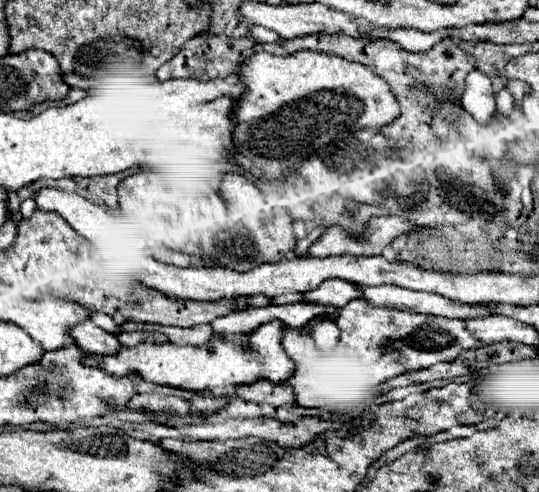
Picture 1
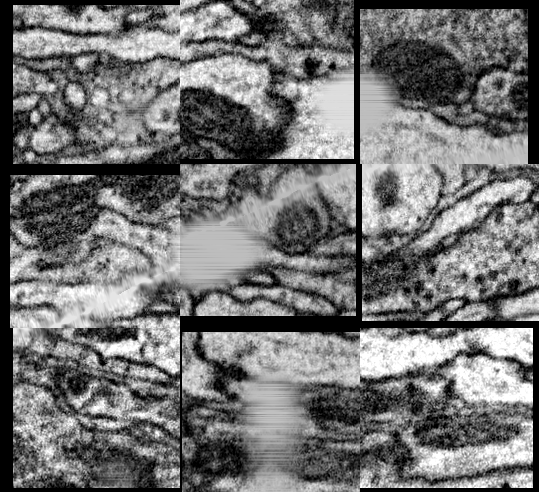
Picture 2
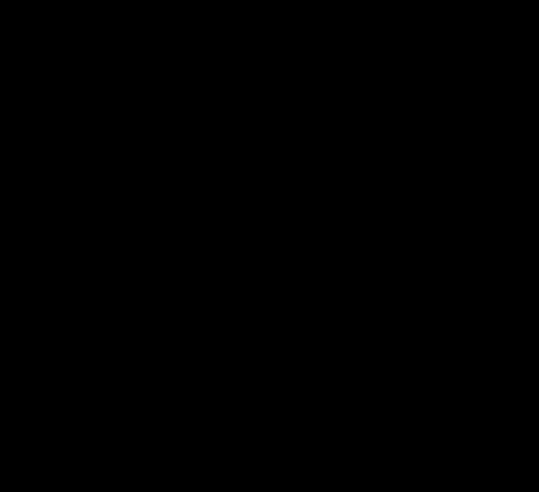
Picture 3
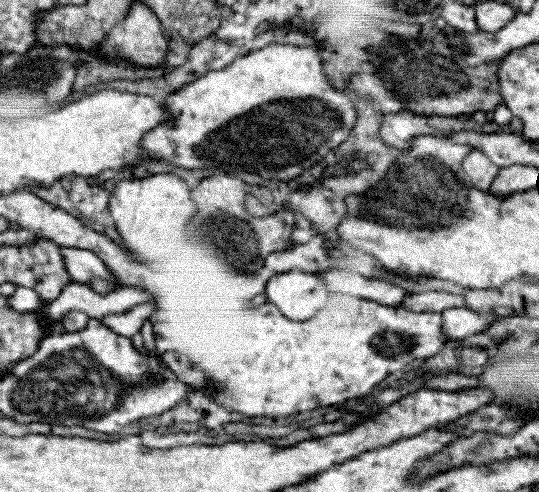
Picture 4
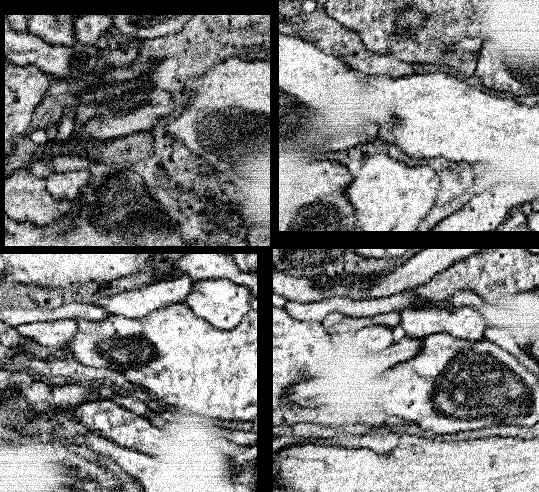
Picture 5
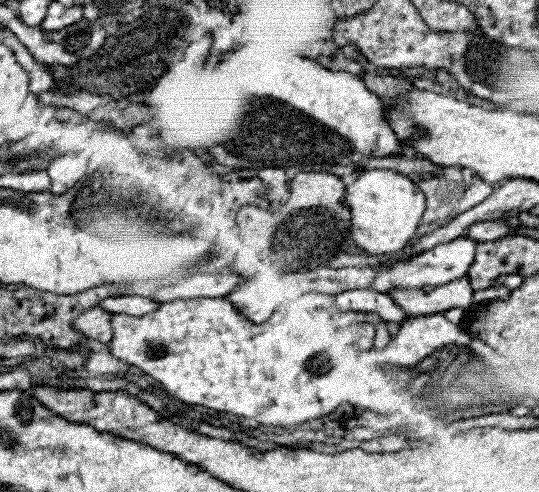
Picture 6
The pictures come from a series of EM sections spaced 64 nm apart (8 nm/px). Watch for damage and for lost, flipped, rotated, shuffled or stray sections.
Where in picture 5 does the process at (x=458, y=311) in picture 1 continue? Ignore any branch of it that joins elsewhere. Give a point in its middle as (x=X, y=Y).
(x=133, y=304)

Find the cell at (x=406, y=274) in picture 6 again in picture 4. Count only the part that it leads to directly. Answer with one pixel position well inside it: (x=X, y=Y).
(x=83, y=266)

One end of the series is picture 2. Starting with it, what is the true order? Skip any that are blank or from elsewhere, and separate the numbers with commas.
2, 1, 5, 4, 6

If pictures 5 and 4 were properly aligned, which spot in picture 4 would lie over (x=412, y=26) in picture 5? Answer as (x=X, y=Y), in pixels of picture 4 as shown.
(x=135, y=42)

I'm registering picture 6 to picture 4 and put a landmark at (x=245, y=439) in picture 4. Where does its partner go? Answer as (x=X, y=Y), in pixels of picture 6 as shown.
(x=300, y=444)

